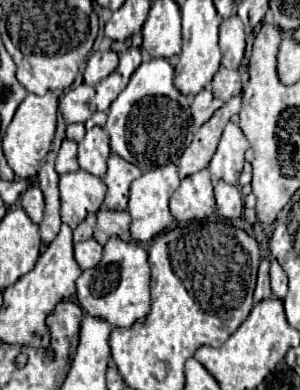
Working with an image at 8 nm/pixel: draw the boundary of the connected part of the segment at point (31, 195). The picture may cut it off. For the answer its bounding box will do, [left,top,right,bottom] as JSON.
[21,186,45,222]

